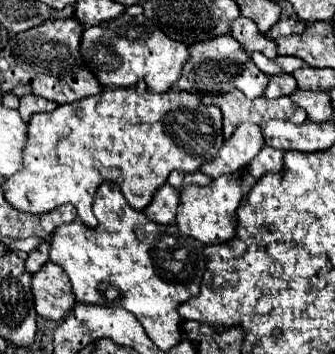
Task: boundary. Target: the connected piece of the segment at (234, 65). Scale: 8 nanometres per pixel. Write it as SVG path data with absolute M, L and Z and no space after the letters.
M219 35L215 39L195 43L195 45L191 45L189 51L191 51L191 57L189 57L187 65L183 67L183 75L175 83L177 89L191 91L197 97L205 97L209 93L217 95L217 93L227 93L231 89L239 89L249 99L257 99L263 95L263 91L269 83L269 75L259 71L259 67L253 63L251 55L231 35Z

